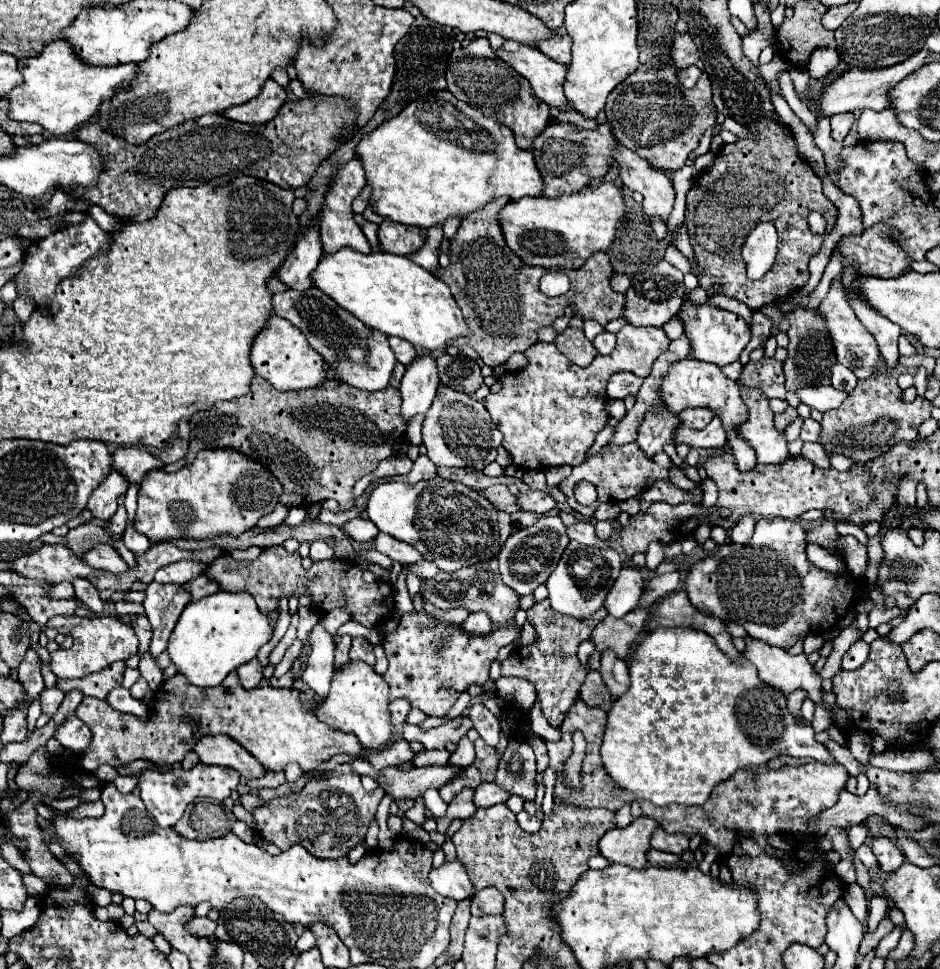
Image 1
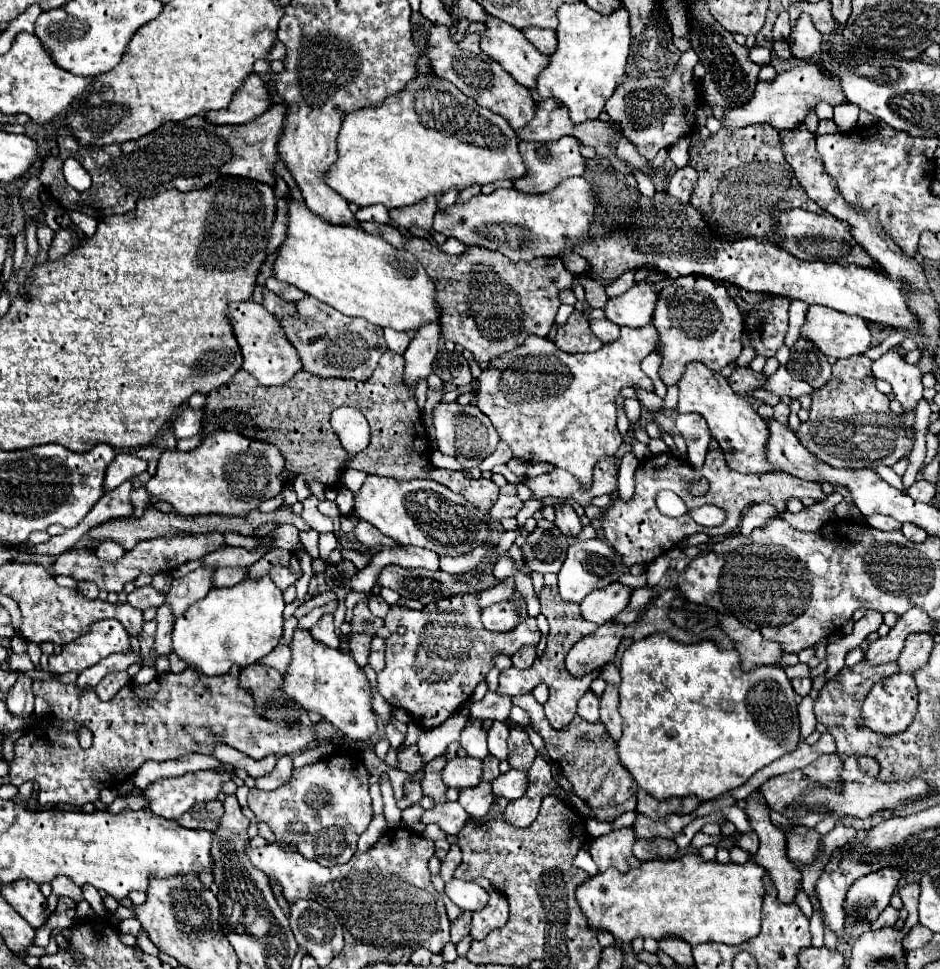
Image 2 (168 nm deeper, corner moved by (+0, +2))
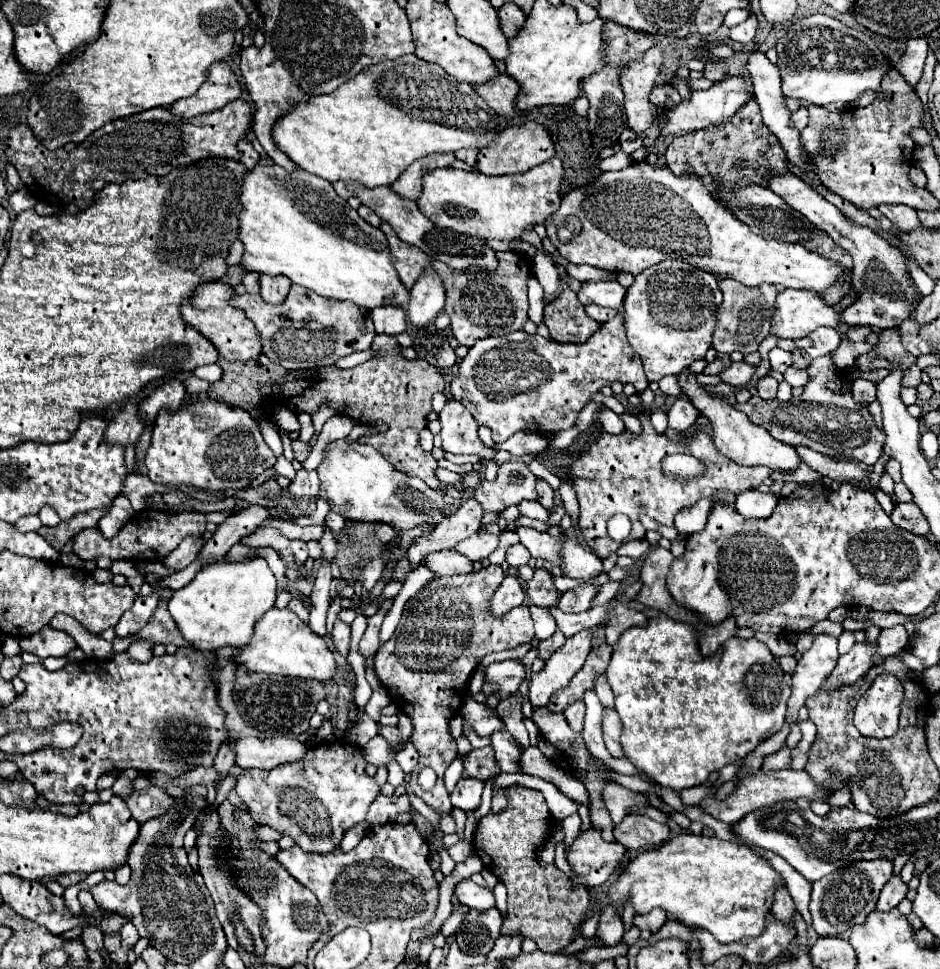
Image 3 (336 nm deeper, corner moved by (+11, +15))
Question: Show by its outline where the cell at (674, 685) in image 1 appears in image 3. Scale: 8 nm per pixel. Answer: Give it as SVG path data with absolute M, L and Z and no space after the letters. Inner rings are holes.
M664 613L648 619L648 625L626 629L620 635L606 677L616 695L616 711L624 725L620 743L626 757L640 771L674 791L702 785L712 771L744 759L758 743L778 733L784 725L786 701L792 693L778 659L758 639L734 637L716 655L704 657L698 651L694 629Z

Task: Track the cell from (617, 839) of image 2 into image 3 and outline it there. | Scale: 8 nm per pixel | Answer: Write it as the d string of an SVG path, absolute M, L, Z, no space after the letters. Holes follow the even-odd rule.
M588 829L578 835L566 853L574 877L572 885L584 885L588 889L602 885L624 861L626 849L620 843L606 843L600 829Z

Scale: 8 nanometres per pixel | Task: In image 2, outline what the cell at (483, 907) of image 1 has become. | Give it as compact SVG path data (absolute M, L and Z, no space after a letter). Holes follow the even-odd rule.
M489 892L489 902L483 910L473 914L471 936L473 940L483 940L491 930L503 926L509 920L509 904L499 892Z

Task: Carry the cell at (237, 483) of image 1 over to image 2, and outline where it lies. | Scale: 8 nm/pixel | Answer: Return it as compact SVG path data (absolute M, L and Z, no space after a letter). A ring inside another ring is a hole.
M215 432L191 452L163 452L157 464L157 474L145 484L145 488L151 498L171 504L175 514L249 514L251 510L257 510L261 502L275 498L281 492L281 472L283 456L275 446L247 440L235 432Z

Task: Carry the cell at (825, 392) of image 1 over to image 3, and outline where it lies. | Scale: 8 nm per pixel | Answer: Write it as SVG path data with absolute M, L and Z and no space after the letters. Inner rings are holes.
M732 363L728 369L724 369L724 373L720 373L718 377L722 379L722 383L734 385L734 387L744 387L744 383L756 373L756 367L742 363Z

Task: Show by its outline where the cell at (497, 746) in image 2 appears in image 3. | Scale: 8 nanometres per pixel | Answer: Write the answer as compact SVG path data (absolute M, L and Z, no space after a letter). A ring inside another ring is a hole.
M498 731L492 737L492 747L496 751L496 761L506 773L522 773L520 769L520 745L516 745L514 737L508 731Z

